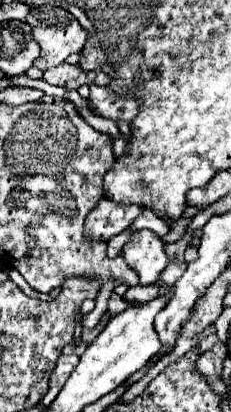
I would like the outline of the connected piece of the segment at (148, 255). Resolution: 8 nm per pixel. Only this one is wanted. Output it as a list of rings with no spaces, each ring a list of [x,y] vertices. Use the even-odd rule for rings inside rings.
[[[148,229],[136,231],[130,241],[122,247],[122,255],[126,263],[136,269],[140,277],[140,285],[152,285],[162,269],[168,263],[166,251],[164,251],[164,241]]]

